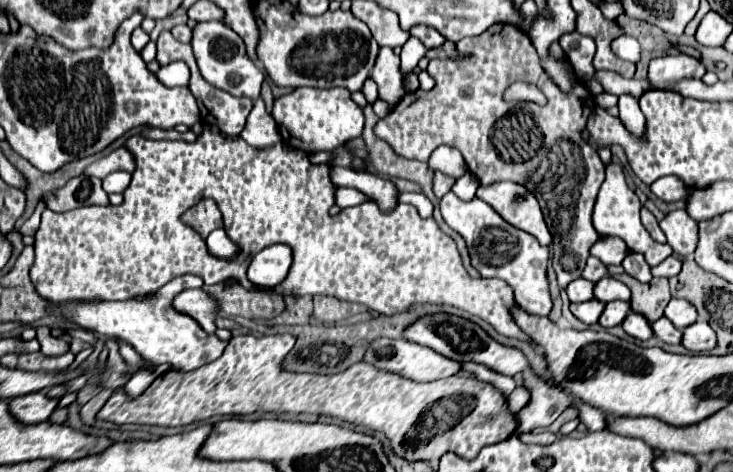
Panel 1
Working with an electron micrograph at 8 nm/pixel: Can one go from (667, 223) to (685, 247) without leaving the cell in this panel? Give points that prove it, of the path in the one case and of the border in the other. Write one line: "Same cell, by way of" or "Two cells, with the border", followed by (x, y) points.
Same cell, by way of (682, 249)

